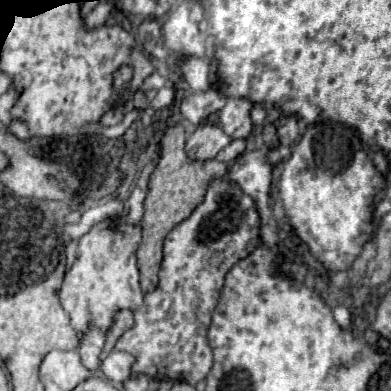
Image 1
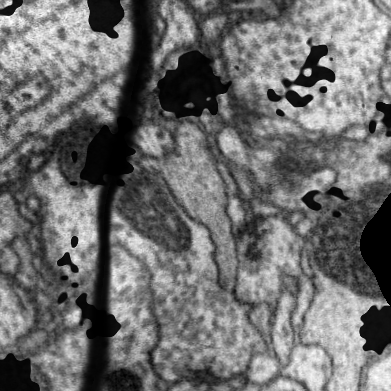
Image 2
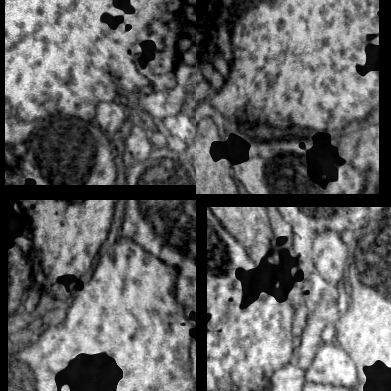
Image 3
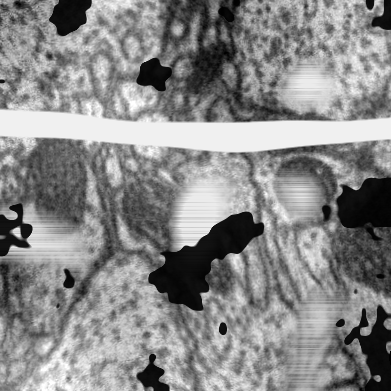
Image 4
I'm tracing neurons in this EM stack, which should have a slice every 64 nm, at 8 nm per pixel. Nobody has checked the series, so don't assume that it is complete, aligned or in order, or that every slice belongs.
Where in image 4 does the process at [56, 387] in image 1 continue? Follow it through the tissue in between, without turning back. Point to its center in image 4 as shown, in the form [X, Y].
[340, 368]

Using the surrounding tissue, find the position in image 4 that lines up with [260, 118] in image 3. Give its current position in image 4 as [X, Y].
[278, 103]

